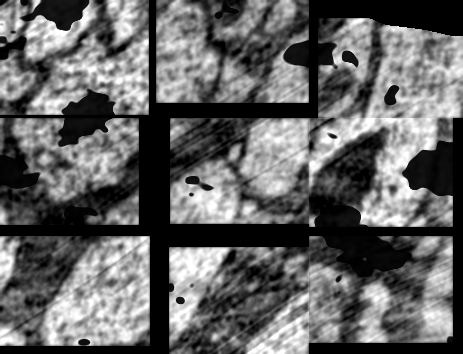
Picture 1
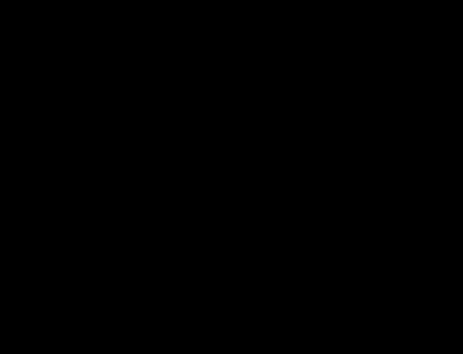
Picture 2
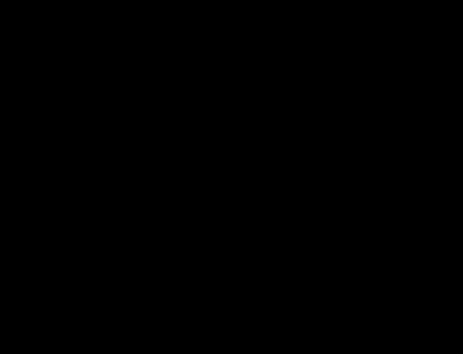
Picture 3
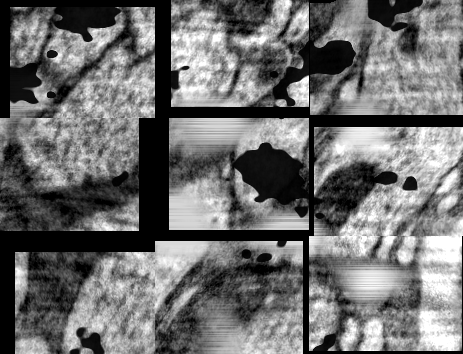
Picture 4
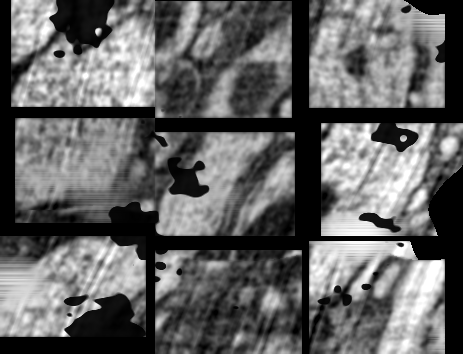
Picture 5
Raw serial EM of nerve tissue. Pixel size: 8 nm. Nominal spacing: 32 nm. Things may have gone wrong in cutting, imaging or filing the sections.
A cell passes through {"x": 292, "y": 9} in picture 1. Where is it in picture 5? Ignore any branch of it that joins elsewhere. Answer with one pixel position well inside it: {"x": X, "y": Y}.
{"x": 213, "y": 36}

